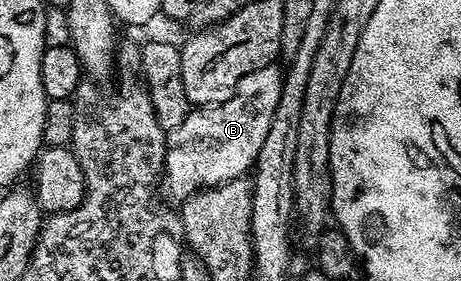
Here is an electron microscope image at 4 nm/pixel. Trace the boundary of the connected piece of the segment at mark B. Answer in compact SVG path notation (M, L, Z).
M273 63L262 67L258 71L250 71L238 83L234 95L217 105L198 105L195 109L204 113L204 121L200 121L200 129L212 137L212 153L204 149L204 165L188 165L188 169L180 169L180 173L196 173L196 186L200 189L200 181L212 181L215 185L222 185L225 181L234 181L245 176L244 172L251 170L256 163L258 151L262 151L262 139L266 139L266 131L270 131L270 119L274 115L274 107L278 107L278 99L282 91L282 69Z

